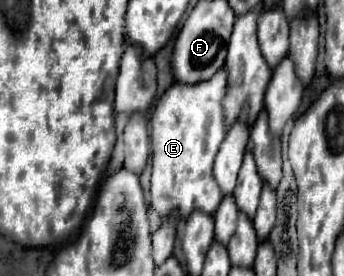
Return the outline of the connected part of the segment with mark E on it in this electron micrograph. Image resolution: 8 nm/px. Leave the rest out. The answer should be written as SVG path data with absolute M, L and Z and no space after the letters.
M219 69L209 81L199 85L171 85L157 101L153 113L153 175L151 175L151 207L161 219L169 219L177 211L179 219L187 219L193 211L213 215L223 195L213 177L213 161L219 151L227 127L223 121L221 101L227 87L227 71Z

